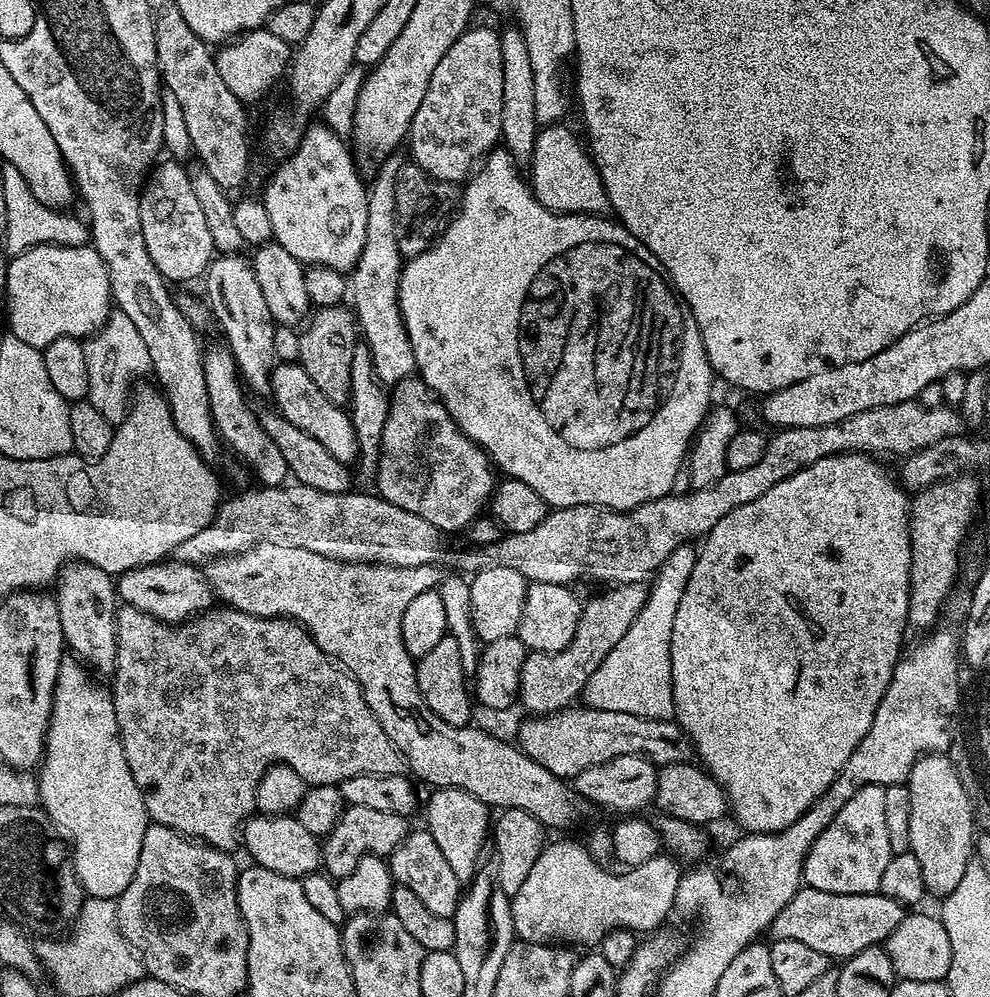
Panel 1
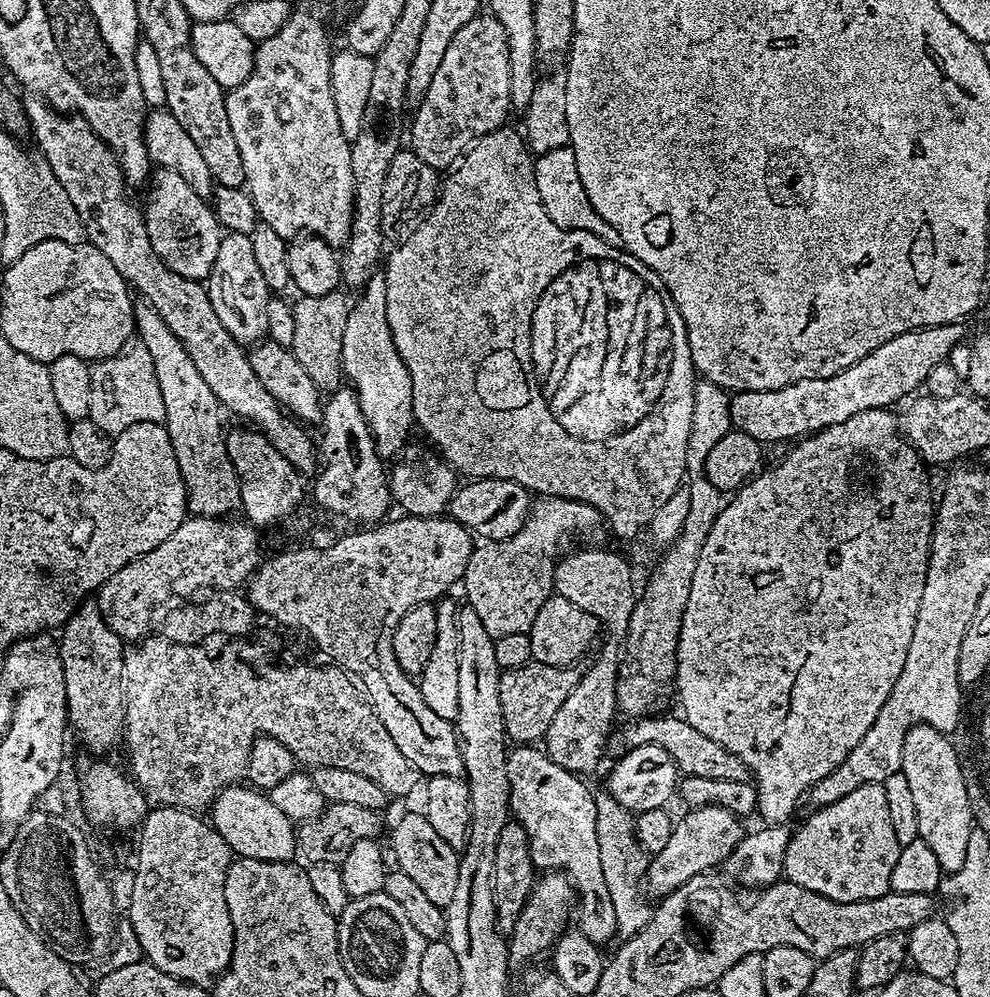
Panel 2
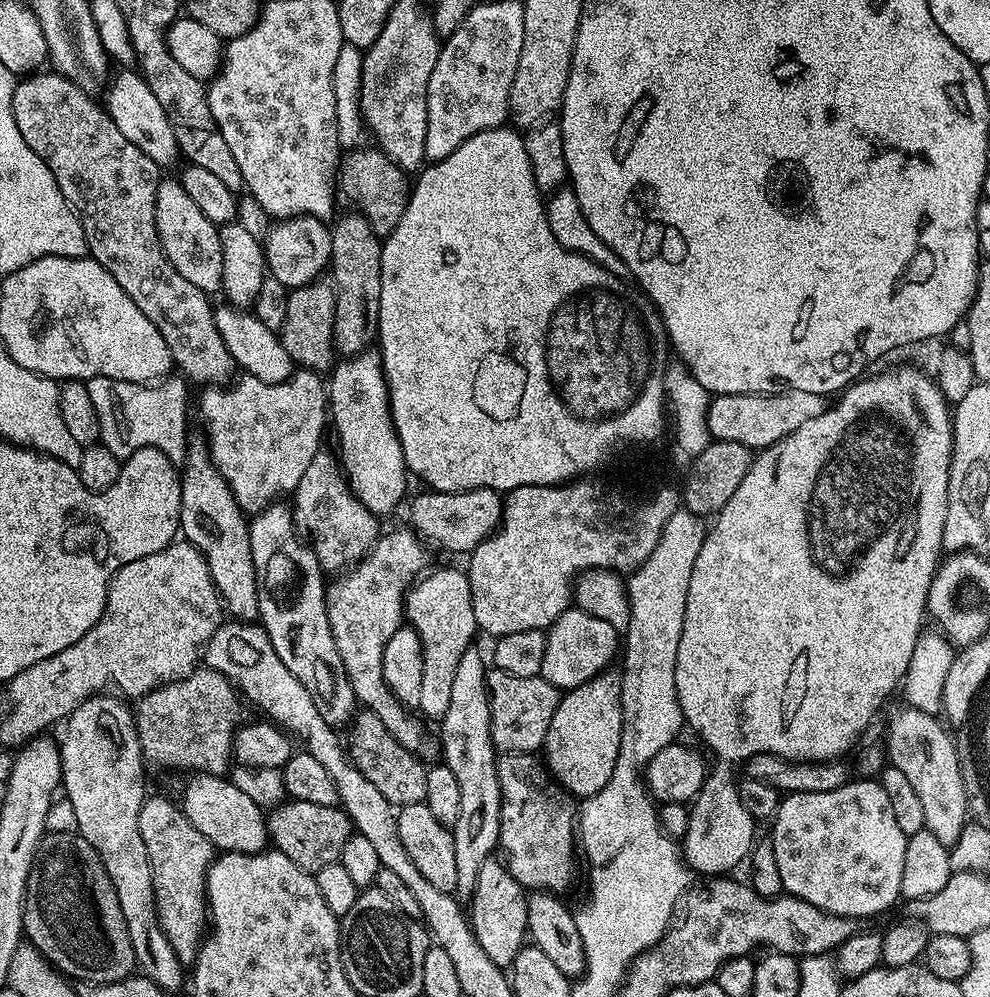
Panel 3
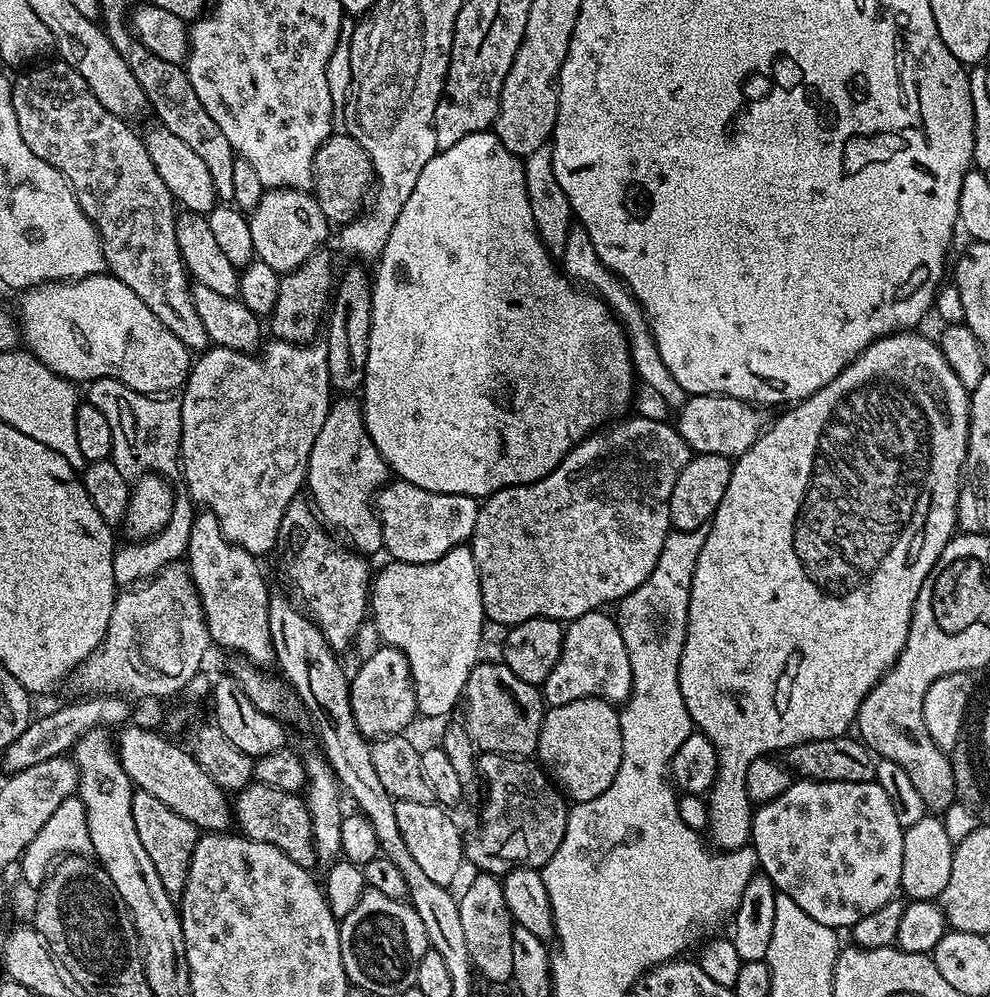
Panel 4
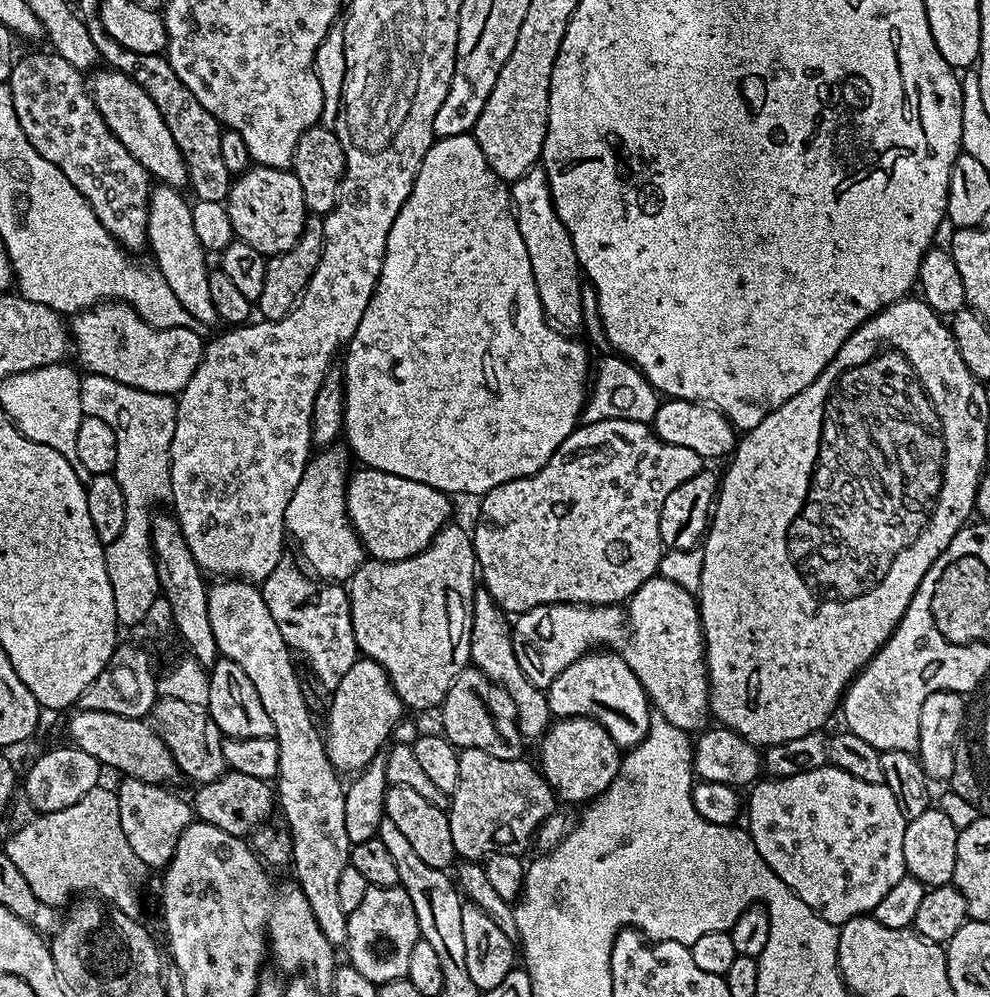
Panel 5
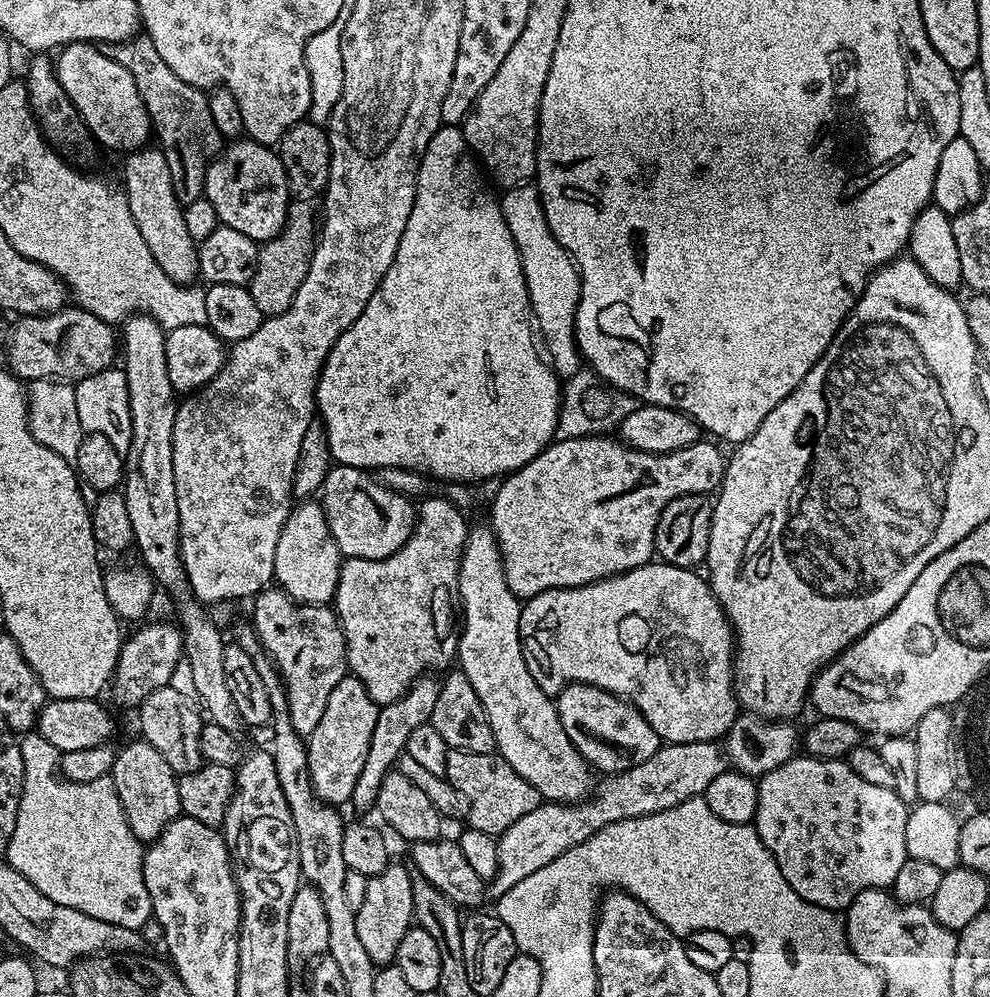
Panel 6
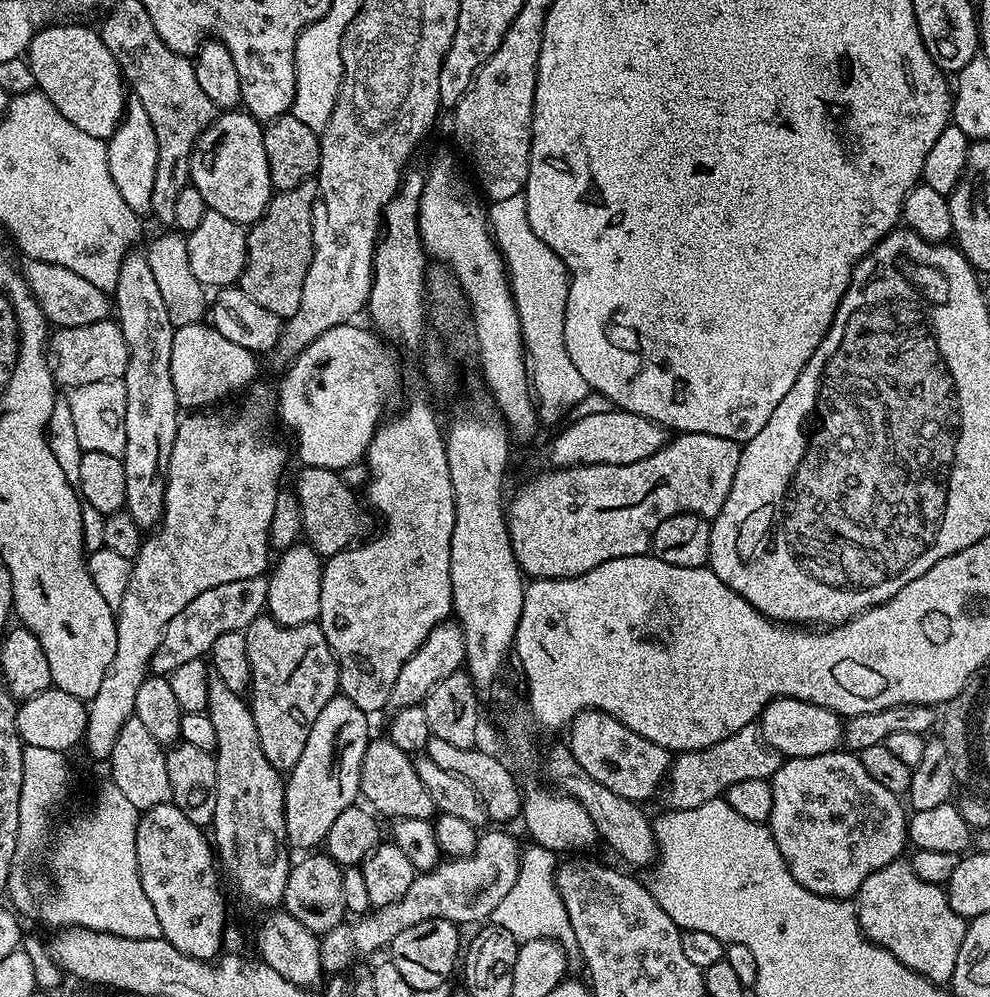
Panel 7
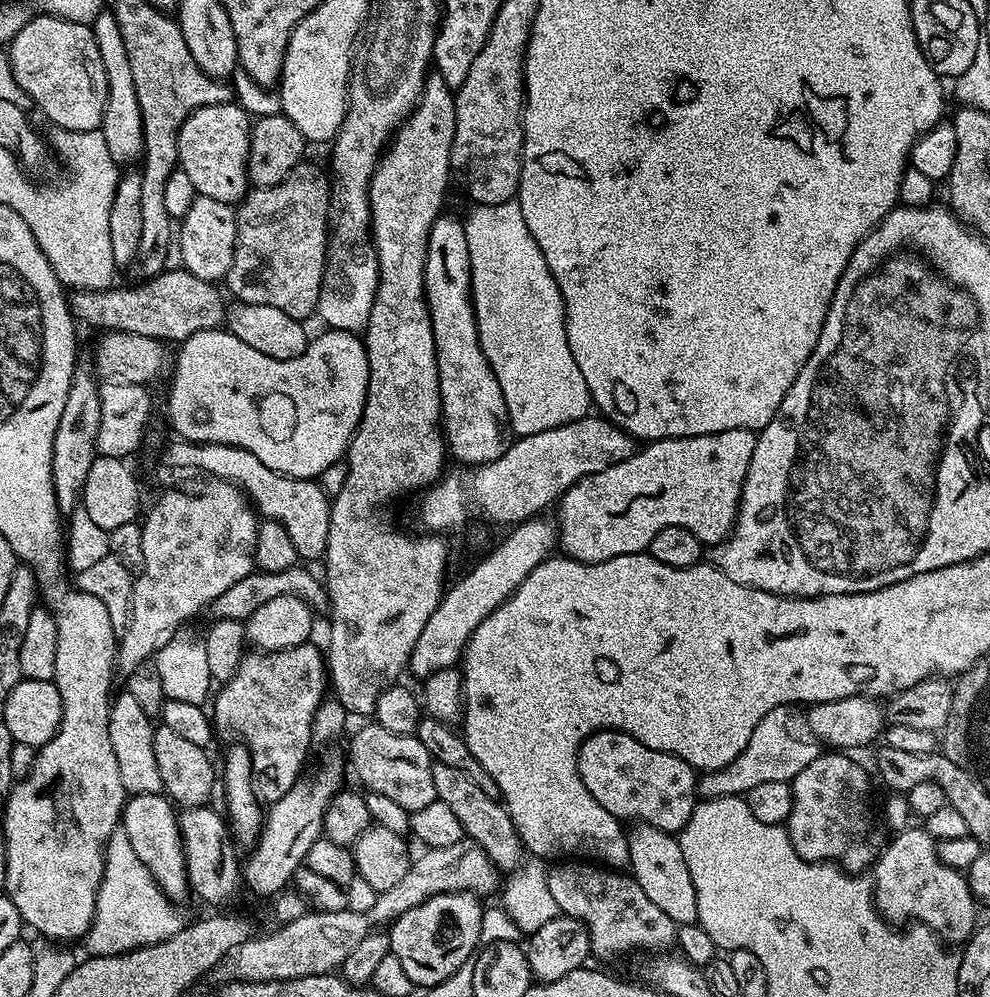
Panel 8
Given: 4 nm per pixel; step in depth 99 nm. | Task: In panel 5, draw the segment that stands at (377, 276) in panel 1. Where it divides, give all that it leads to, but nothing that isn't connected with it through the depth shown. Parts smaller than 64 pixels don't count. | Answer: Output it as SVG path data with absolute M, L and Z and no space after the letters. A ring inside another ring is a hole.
M336 446L317 451L302 470L298 487L286 506L284 531L300 547L300 556L313 568L321 581L347 582L364 565L366 553L364 543L358 538L346 510L349 457L339 452Z

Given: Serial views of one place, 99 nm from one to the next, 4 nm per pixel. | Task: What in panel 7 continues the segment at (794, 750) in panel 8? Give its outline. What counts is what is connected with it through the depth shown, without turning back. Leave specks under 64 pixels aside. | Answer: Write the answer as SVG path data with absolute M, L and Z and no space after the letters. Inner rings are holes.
M753 722L742 726L742 730L738 730L734 734L730 734L730 738L726 738L722 742L718 742L709 748L702 750L694 750L693 752L679 753L673 759L667 774L667 779L672 780L672 789L668 792L668 800L673 809L677 812L685 812L686 810L694 810L698 806L702 806L702 802L710 802L711 800L719 800L730 790L730 786L737 785L738 782L746 782L749 778L762 778L771 781L771 778L782 763L780 753L769 750L764 739L760 734L759 723Z

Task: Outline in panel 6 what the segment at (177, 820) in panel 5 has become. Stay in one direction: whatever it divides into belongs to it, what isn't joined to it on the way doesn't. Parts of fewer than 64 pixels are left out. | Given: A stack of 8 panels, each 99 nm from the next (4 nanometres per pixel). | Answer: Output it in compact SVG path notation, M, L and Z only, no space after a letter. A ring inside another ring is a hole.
M135 738L123 749L117 751L116 761L110 773L114 782L114 790L118 790L118 802L122 802L122 810L126 814L126 822L130 822L130 830L142 842L156 840L166 830L171 820L180 815L180 799L178 798L178 773L174 771L143 738Z

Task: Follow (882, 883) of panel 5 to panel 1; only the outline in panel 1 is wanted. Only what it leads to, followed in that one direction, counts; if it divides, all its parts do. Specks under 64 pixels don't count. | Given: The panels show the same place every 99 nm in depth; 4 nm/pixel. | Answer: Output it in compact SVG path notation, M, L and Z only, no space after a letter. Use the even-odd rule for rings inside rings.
M862 786L842 810L838 810L834 822L818 834L814 846L810 846L804 859L803 883L814 890L826 890L830 894L870 894L879 892L882 870L893 856L890 838L886 831L886 787Z

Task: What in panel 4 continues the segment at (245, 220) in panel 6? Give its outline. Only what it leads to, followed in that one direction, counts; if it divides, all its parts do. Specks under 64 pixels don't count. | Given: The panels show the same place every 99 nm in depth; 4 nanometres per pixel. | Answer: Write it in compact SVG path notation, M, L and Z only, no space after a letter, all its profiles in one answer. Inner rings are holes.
M269 188L258 202L258 206L248 216L250 242L254 242L255 259L274 266L281 274L293 272L310 254L325 247L330 222L322 214L311 191L298 188Z

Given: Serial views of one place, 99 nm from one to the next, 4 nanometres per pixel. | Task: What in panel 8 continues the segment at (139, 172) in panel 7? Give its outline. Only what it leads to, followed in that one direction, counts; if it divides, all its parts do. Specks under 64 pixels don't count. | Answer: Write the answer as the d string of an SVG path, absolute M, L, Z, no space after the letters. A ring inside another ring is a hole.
M105 10L99 12L90 25L94 38L98 42L98 50L102 50L102 66L106 66L108 83L106 110L98 130L106 138L110 158L114 158L117 165L132 166L144 155L144 131L138 106L138 94L134 90L134 73L130 71L130 58L126 58L126 46L122 42L122 32L116 17L115 11Z

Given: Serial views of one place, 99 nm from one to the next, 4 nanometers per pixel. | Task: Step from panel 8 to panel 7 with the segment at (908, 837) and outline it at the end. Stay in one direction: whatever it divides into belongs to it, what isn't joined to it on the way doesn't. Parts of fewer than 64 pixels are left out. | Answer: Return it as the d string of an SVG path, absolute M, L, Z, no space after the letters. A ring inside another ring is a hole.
M901 858L882 866L882 870L874 870L862 882L858 919L867 940L889 951L898 962L931 981L951 981L958 950L962 950L962 938L966 938L968 920L954 914L947 891L939 884L922 882L907 859Z

